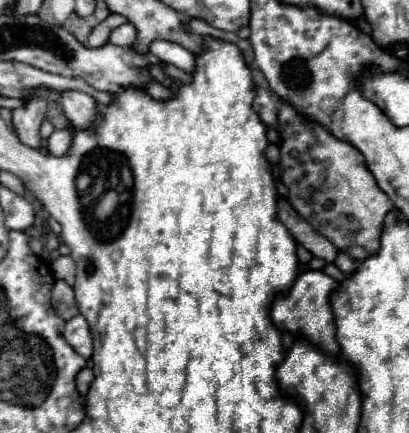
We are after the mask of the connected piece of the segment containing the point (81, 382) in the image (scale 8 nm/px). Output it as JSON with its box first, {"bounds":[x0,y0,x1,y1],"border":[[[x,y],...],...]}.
{"bounds":[76,368,94,394],"border":[[[84,368],[84,370],[80,370],[80,374],[76,376],[78,392],[80,392],[80,394],[86,394],[88,388],[90,388],[90,382],[92,382],[92,380],[94,380],[94,372],[92,372],[92,368]]]}

